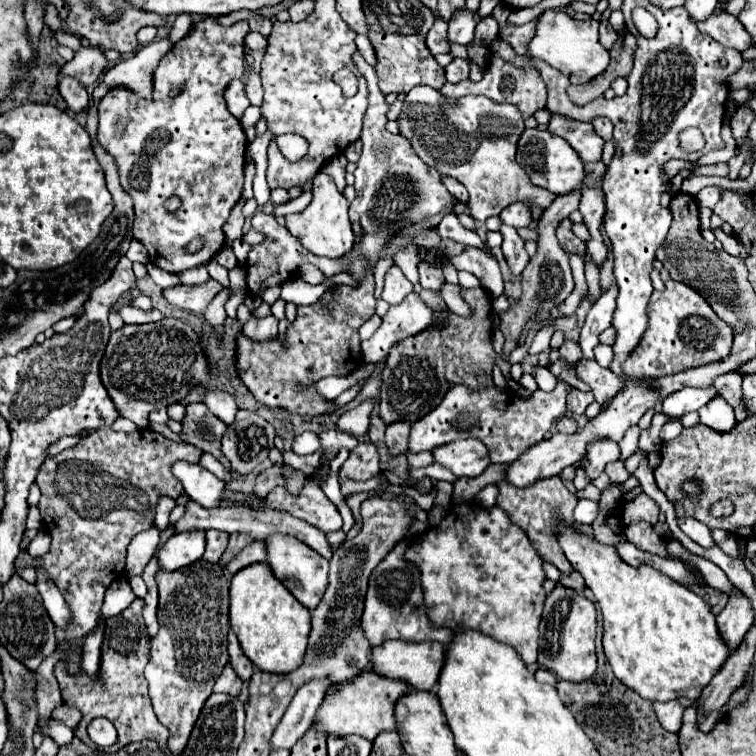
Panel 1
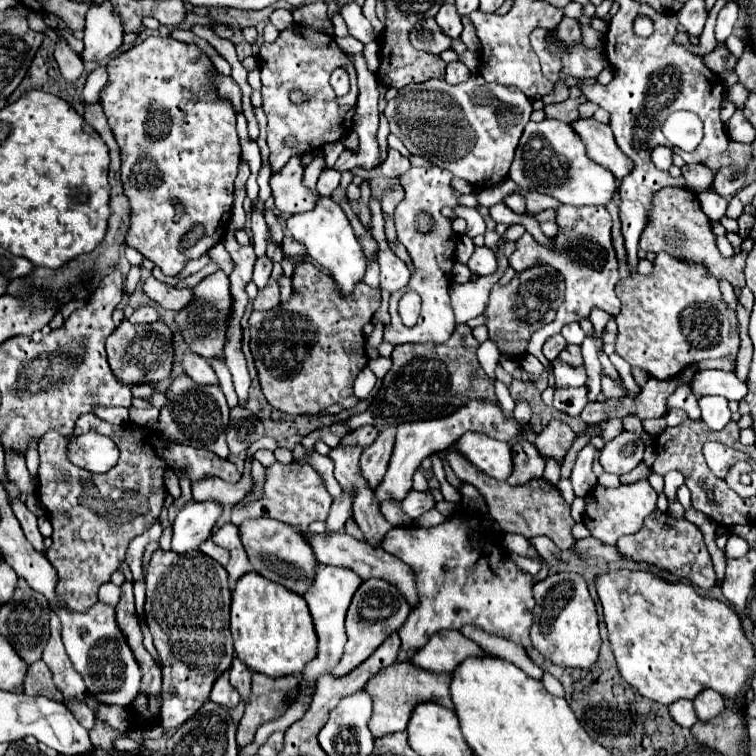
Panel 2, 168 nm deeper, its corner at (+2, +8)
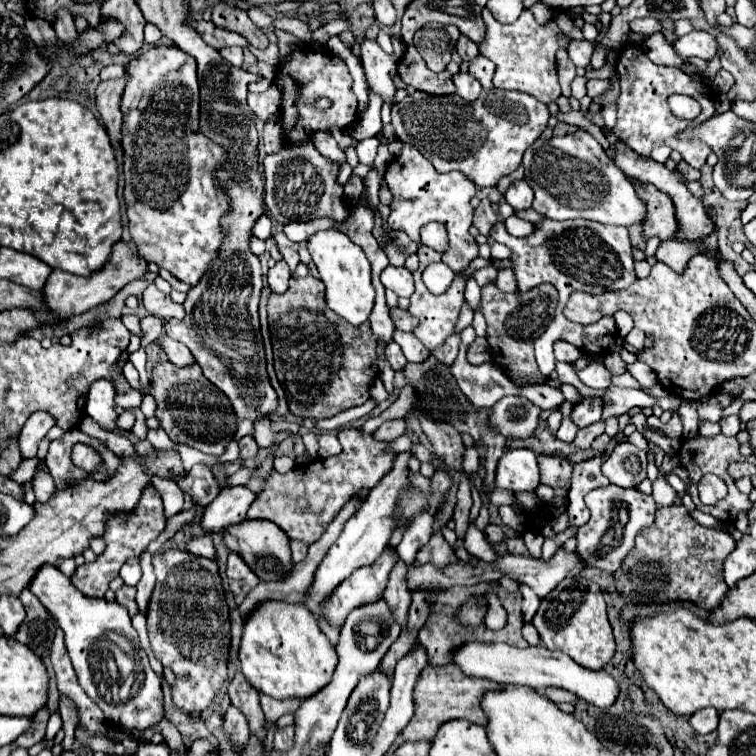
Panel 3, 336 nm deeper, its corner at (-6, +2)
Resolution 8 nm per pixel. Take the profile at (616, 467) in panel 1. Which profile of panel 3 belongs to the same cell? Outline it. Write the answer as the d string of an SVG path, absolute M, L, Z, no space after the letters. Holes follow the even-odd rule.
M621 443L613 449L611 457L603 463L603 475L619 487L635 487L639 485L647 473L647 453L637 449L631 443Z

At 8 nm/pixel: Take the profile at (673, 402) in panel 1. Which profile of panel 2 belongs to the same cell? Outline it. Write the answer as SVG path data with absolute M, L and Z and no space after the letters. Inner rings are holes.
M701 371L693 377L691 389L697 397L723 395L729 401L739 401L747 393L747 379L737 379L735 371Z

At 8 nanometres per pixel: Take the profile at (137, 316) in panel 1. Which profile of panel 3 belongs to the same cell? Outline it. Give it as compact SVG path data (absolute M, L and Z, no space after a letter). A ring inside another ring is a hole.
M141 317L141 331L143 331L143 339L141 339L141 347L147 347L151 341L159 339L163 333L163 323L159 317Z

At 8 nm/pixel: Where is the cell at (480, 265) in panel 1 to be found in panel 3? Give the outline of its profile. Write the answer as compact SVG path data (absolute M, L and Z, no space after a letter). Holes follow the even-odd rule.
M487 265L487 267L479 269L479 271L475 271L473 277L475 277L477 283L483 287L483 285L487 285L487 283L493 283L495 277L497 277L497 273L499 273L499 271L497 271L493 265Z

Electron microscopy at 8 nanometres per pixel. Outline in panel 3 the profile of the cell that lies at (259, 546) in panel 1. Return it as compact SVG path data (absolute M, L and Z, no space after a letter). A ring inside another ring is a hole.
M203 535L203 537L195 537L191 543L187 543L187 549L199 557L207 557L207 559L217 559L217 551L215 545L211 541L211 537Z

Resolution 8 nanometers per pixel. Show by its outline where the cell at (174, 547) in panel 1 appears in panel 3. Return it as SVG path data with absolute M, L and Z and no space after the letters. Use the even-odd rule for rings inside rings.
M225 487L203 511L199 527L205 535L219 533L229 525L245 521L247 509L253 503L255 493L247 487Z

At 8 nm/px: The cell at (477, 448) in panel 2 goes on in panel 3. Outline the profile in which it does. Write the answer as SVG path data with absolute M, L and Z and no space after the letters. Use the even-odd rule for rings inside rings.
M511 449L503 453L495 469L495 487L509 491L535 491L539 485L539 467L531 449Z

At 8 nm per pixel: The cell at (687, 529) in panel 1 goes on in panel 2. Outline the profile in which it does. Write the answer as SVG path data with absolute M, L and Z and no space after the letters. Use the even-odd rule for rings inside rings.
M669 471L669 475L665 475L665 495L667 495L669 501L677 499L675 491L677 491L677 487L679 487L681 483L683 483L683 475L681 475L681 473Z

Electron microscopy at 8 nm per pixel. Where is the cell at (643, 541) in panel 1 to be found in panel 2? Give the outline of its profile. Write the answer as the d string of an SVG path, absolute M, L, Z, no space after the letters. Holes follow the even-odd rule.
M655 509L643 523L641 531L633 535L625 535L617 541L619 553L627 561L645 561L649 565L657 565L681 579L689 579L701 589L709 589L715 585L715 571L711 563L711 555L705 547L703 533L689 521L675 521L671 515Z

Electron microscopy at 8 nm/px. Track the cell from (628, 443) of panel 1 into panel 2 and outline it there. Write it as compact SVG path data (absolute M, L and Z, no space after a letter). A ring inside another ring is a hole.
M611 419L611 421L607 421L607 423L603 425L603 433L601 433L601 437L603 437L605 441L611 441L611 439L617 437L621 431L623 431L621 419Z

